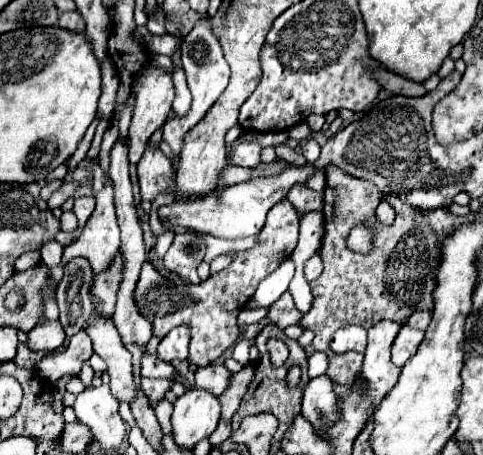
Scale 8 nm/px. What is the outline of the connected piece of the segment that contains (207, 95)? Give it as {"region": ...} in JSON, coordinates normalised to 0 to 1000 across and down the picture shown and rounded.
{"region":[[[427,42],[410,46],[406,59],[398,64],[398,73],[377,81],[373,112],[377,112],[377,152],[385,160],[389,196],[398,204],[398,231],[381,257],[364,257],[335,279],[340,284],[340,310],[360,327],[373,323],[373,310],[385,297],[385,288],[398,284],[431,248],[431,240],[447,226],[447,218],[464,204],[464,196],[472,187],[472,169],[476,169],[476,147],[460,121],[460,103],[451,99],[451,86],[443,81],[443,73],[435,73],[435,55]]]}

